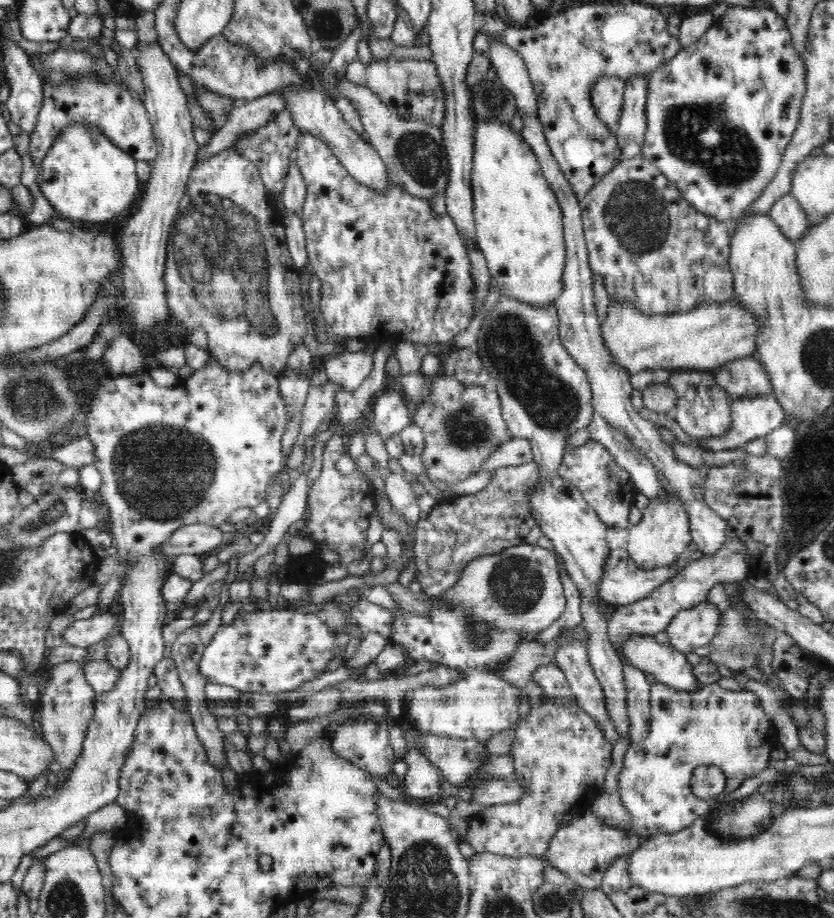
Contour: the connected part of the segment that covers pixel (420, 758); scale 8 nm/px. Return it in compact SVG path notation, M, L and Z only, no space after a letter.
M409 748L406 756L400 758L407 763L408 770L402 777L402 791L409 798L424 798L428 801L436 801L443 792L439 782L441 770L432 764L430 760L416 748Z

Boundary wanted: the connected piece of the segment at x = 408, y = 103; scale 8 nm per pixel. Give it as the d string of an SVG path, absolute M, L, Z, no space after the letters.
M354 61L346 68L346 78L372 89L382 103L393 109L402 119L420 119L437 127L443 125L446 91L442 87L437 65L432 61L372 61L368 65Z

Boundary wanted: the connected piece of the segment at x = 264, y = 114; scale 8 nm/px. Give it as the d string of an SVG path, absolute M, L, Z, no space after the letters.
M281 90L239 103L229 112L224 127L217 129L206 145L199 146L197 162L216 156L222 150L230 149L239 136L254 132L254 129L271 121L282 109L285 109L285 102Z

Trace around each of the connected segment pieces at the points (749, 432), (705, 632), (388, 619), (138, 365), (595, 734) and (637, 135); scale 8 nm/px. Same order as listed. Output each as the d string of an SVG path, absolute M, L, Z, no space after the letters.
M770 394L770 396L754 396L754 398L730 397L730 402L732 402L732 426L730 426L730 430L726 434L722 434L722 436L712 436L696 440L700 449L720 451L744 448L749 441L762 437L765 438L768 434L774 432L776 428L780 428L788 419L780 402L773 394Z
M704 602L678 612L665 630L670 645L684 654L708 645L719 628L720 608Z
M366 596L352 602L350 609L352 609L352 617L356 619L359 626L363 626L368 632L378 632L390 641L394 620L396 620L396 613L392 609L388 611L388 609L370 602Z
M124 334L108 344L101 363L113 377L120 374L137 374L141 372L144 364L144 355L132 339Z
M546 700L541 705L532 707L530 712L517 722L512 733L513 741L508 753L514 763L512 775L523 786L526 794L516 802L487 806L474 813L470 818L470 826L465 832L464 840L476 853L489 852L512 858L520 856L541 858L546 882L568 887L580 901L583 899L584 891L577 890L577 886L563 872L550 867L544 854L555 832L570 823L573 818L580 816L583 811L590 809L593 802L604 793L605 774L612 762L612 744L603 737L599 724L573 701L562 705Z
M648 74L634 76L625 83L624 104L621 106L619 124L614 132L618 148L621 149L620 160L640 155L645 143L647 78Z

